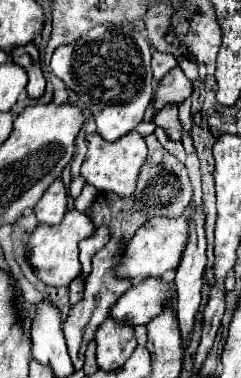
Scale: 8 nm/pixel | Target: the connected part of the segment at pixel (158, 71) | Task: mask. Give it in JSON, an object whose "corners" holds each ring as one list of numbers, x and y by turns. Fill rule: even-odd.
{"corners":[[153,52,153,76,155,76,155,80,161,80,173,66,177,66,175,56]]}

